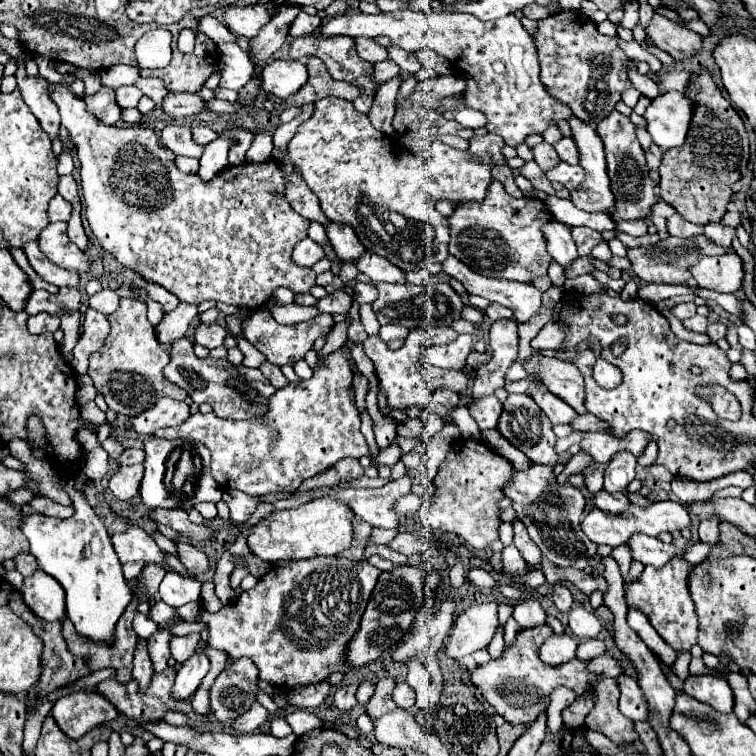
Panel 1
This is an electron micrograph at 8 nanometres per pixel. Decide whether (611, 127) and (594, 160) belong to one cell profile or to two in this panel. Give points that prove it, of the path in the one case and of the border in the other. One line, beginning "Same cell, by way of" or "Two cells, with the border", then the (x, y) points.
Two cells, with the border (596, 129), (598, 136), (600, 136), (604, 143), (608, 174), (611, 176), (611, 189), (616, 195), (616, 205), (613, 214)

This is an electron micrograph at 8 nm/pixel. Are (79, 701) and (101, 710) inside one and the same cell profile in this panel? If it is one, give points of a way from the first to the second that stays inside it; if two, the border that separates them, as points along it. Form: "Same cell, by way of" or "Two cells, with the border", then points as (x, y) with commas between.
Same cell, by way of (92, 701)

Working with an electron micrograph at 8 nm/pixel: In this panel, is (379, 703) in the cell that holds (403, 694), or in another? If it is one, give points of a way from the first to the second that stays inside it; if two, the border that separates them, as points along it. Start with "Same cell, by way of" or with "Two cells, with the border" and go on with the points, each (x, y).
Two cells, with the border (397, 683), (393, 691), (393, 699), (396, 701), (396, 704), (399, 707)

